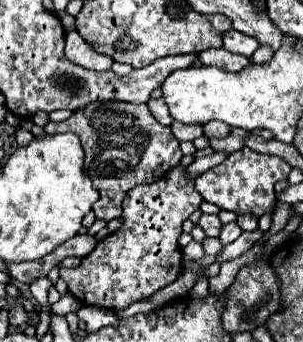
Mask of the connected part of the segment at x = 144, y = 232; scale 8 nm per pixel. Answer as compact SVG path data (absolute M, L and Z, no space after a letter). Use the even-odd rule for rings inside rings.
M172 167L162 179L136 185L124 197L122 227L98 241L96 249L82 259L76 269L60 267L60 277L68 283L68 291L82 303L104 307L110 311L154 295L182 273L182 253L178 237L182 223L200 207L202 195L194 189L194 177L186 175L186 167ZM90 295L90 303L88 301Z

